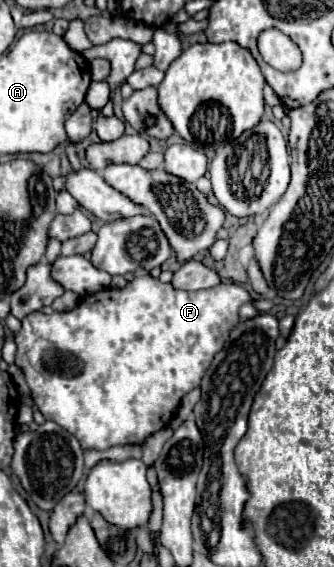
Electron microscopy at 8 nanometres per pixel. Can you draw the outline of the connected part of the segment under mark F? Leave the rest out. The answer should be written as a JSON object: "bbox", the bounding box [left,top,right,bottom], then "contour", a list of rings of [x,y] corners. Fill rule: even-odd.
{"bbox":[16,276,252,450],"contour":[[[154,276],[132,278],[132,280],[128,280],[128,284],[124,288],[104,288],[104,290],[100,290],[100,294],[96,298],[94,296],[84,296],[74,310],[68,310],[68,312],[52,312],[52,314],[32,312],[30,316],[26,316],[22,320],[22,330],[16,334],[16,344],[18,344],[16,364],[22,368],[22,372],[26,376],[26,384],[30,388],[30,392],[32,392],[34,404],[44,414],[44,418],[60,424],[62,428],[66,428],[66,432],[70,432],[72,436],[78,438],[78,442],[80,442],[82,448],[108,450],[112,446],[122,446],[122,444],[142,444],[142,440],[146,440],[150,434],[154,434],[156,430],[162,430],[162,428],[168,426],[168,422],[174,416],[174,398],[176,398],[176,408],[178,408],[182,396],[188,394],[192,388],[200,386],[200,380],[206,374],[206,368],[210,366],[210,360],[214,358],[214,354],[218,354],[222,350],[222,344],[226,342],[226,336],[230,336],[232,328],[238,324],[238,320],[240,320],[240,316],[238,316],[240,306],[246,304],[246,302],[250,302],[250,300],[252,298],[250,298],[248,290],[244,286],[240,286],[240,284],[234,284],[234,282],[220,282],[218,286],[208,288],[208,290],[186,292],[186,290],[176,290],[172,284],[162,284]],[[38,340],[50,342],[50,348],[44,350],[44,356],[38,362],[36,360],[32,362],[30,356],[28,356],[28,352],[34,348],[34,344]]]}

